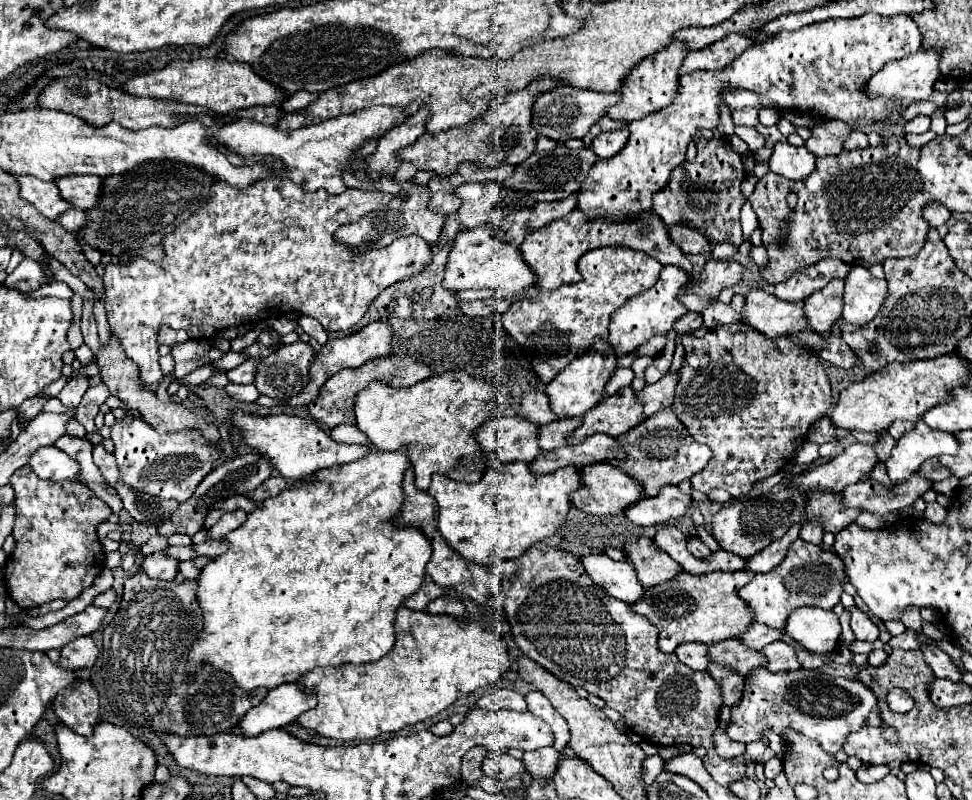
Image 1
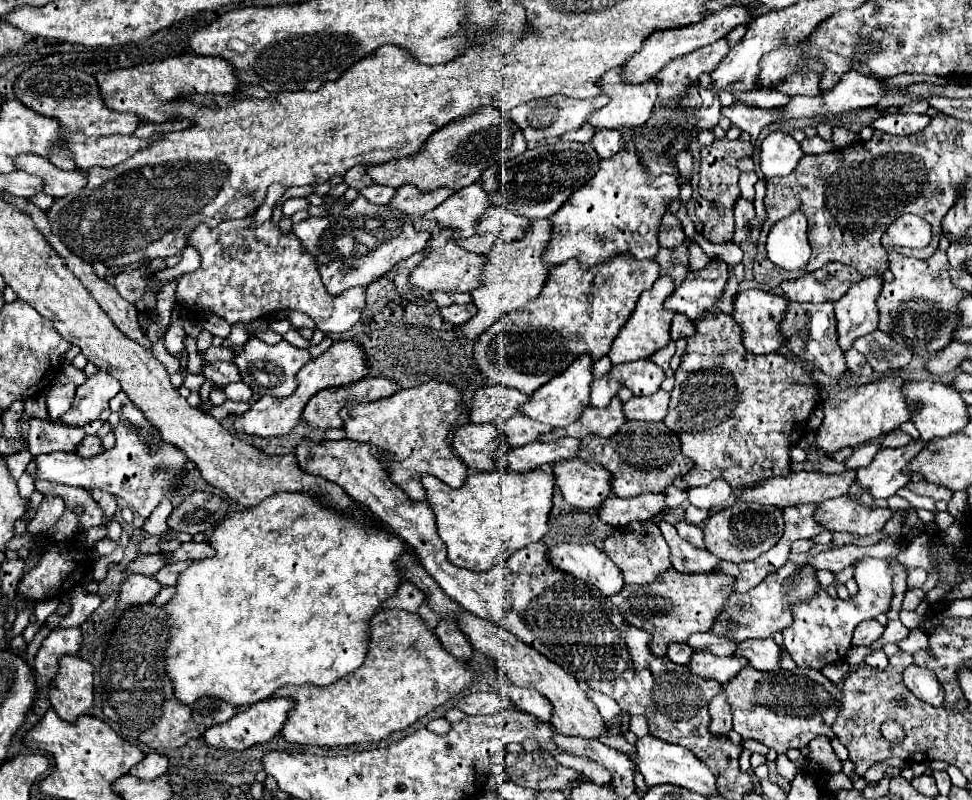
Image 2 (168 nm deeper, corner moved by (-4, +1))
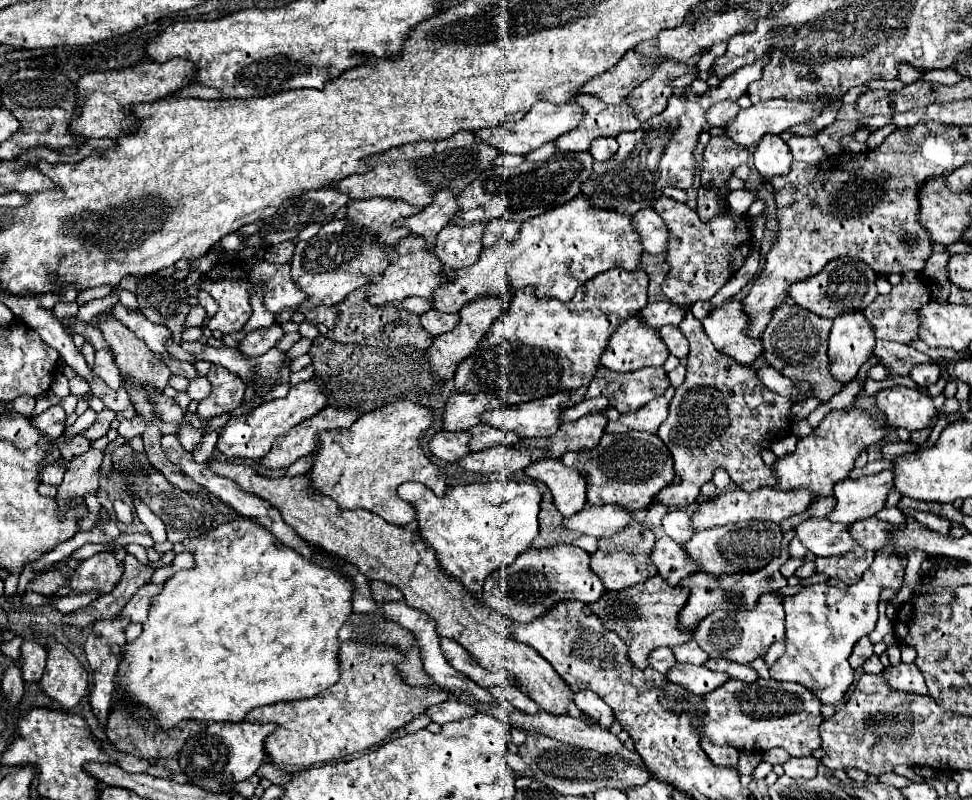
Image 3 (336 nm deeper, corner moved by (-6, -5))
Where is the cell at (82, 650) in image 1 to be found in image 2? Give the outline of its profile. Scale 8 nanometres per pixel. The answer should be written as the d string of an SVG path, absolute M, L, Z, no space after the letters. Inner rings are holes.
M53 629L41 643L37 655L35 655L35 671L41 677L53 679L57 673L59 657L61 655L77 655L81 649L81 629Z

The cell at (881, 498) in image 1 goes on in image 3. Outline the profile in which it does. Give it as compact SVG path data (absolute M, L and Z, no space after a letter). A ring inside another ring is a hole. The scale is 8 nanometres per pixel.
M811 517L797 525L797 537L817 557L841 555L857 547L847 527L849 527L847 523L831 523L829 519Z

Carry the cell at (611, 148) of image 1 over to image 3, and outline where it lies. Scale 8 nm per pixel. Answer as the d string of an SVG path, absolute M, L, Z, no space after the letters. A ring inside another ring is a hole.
M595 139L591 143L591 149L589 149L589 153L593 155L595 161L607 161L615 155L615 151L617 151L615 139Z

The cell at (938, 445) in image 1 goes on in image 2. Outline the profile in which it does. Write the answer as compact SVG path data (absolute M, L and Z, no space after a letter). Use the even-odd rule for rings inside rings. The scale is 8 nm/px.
M919 439L919 441L911 441L909 445L899 447L899 449L881 449L867 467L857 469L857 477L855 477L857 485L859 485L867 495L871 495L873 499L887 499L887 497L895 495L897 489L905 487L907 481L911 479L911 477L905 477L903 467L905 467L923 447L925 447L925 441Z

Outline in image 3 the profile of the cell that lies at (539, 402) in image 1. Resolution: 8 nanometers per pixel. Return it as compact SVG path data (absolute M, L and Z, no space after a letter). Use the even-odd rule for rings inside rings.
M487 393L451 395L445 405L445 413L443 413L445 429L447 431L469 431L471 427L479 425L481 415L485 411L491 411L499 405L503 405L503 399L499 399L497 395L487 395Z

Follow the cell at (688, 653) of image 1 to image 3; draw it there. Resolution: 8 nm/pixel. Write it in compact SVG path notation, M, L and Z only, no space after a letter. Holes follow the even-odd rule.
M657 647L653 653L651 653L651 659L649 659L649 665L653 669L657 669L659 673L667 673L673 665L675 665L675 657L673 657L673 651L669 647Z

